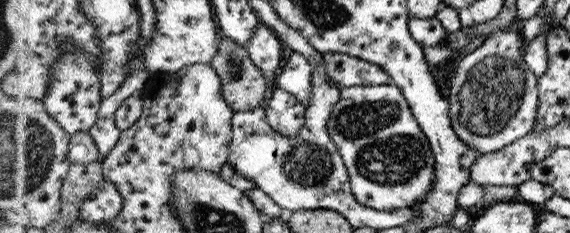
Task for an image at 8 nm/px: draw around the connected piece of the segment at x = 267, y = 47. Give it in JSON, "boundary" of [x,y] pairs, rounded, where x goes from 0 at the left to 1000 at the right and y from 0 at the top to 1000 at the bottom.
{"boundary":[[[456,99],[456,120],[435,206],[449,279],[481,335],[481,313],[488,313],[495,262],[495,185],[477,129],[468,124],[463,99]]]}

